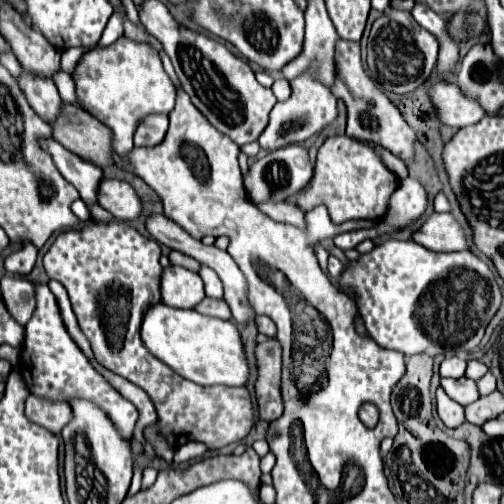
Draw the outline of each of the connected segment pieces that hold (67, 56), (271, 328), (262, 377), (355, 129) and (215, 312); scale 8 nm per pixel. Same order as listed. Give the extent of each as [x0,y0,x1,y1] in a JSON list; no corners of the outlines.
[[62,48,92,74],[256,316,276,338],[256,340,284,420],[332,40,418,166],[196,298,232,320]]

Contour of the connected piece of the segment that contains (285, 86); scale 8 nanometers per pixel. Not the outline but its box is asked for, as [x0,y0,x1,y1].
[272,78,290,100]

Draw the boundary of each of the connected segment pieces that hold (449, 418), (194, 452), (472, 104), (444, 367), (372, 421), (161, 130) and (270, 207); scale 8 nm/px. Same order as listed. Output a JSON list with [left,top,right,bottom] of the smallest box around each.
[[436,388,466,428],[174,442,208,462],[432,82,488,128],[440,358,466,378],[358,404,378,426],[134,116,168,146],[256,200,304,228]]

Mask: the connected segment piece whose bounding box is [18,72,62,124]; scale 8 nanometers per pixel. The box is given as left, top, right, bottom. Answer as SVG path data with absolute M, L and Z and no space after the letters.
M28 72L22 74L18 80L20 88L24 88L24 94L28 96L28 102L40 118L48 124L52 124L60 112L62 112L62 98L56 90L56 84L48 84L48 80L36 80L36 76L28 76Z

